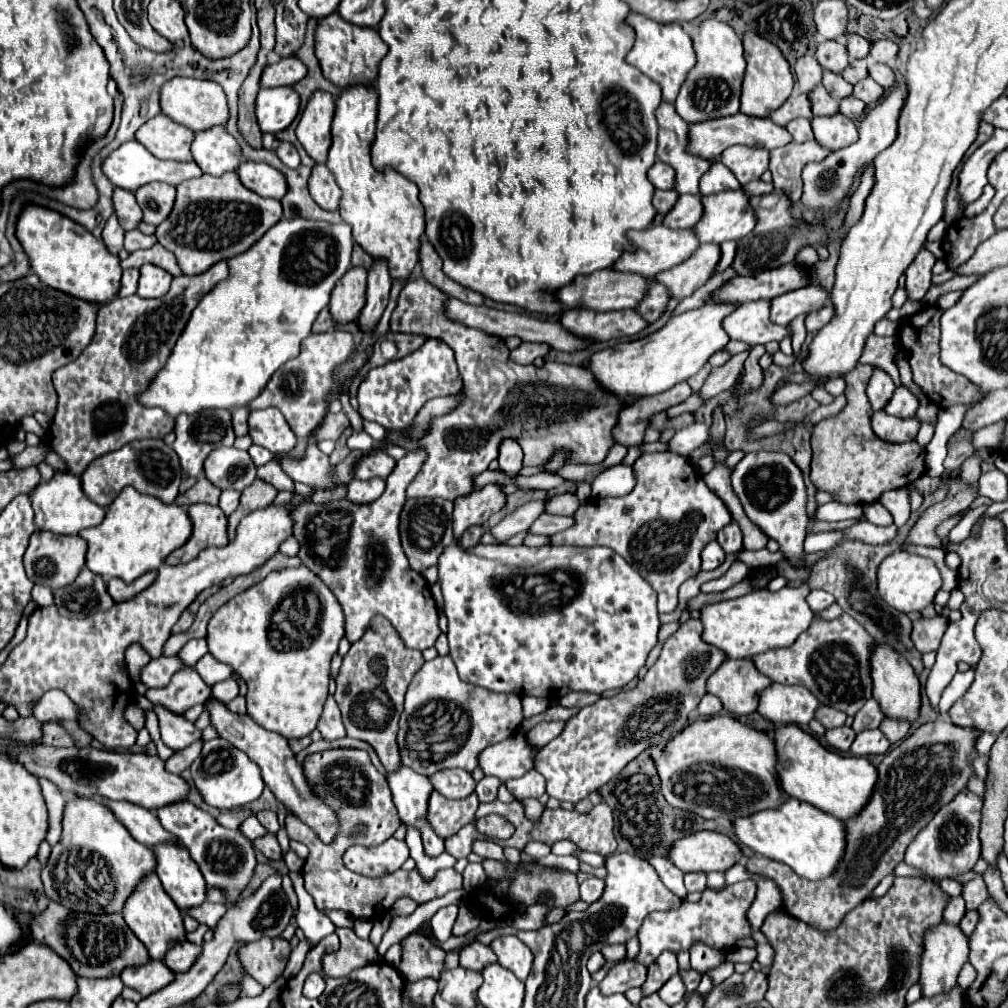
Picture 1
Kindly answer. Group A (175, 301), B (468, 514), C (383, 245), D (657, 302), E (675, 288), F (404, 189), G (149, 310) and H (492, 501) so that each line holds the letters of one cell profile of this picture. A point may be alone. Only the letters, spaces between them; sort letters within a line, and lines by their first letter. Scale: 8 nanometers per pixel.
A G
B H
C F
D
E

